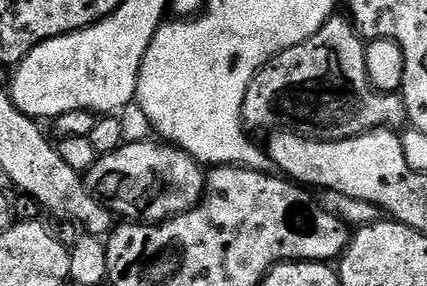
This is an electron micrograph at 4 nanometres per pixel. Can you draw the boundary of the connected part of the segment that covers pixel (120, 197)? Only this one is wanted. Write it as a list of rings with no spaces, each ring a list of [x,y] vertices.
[[[125,143],[112,154],[97,157],[84,176],[86,187],[111,213],[130,222],[160,224],[192,210],[202,198],[204,172],[198,161],[169,143],[154,143]]]

